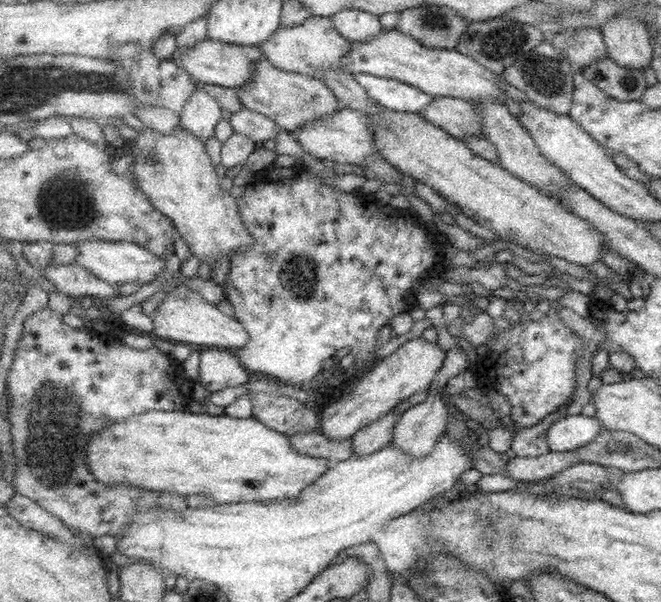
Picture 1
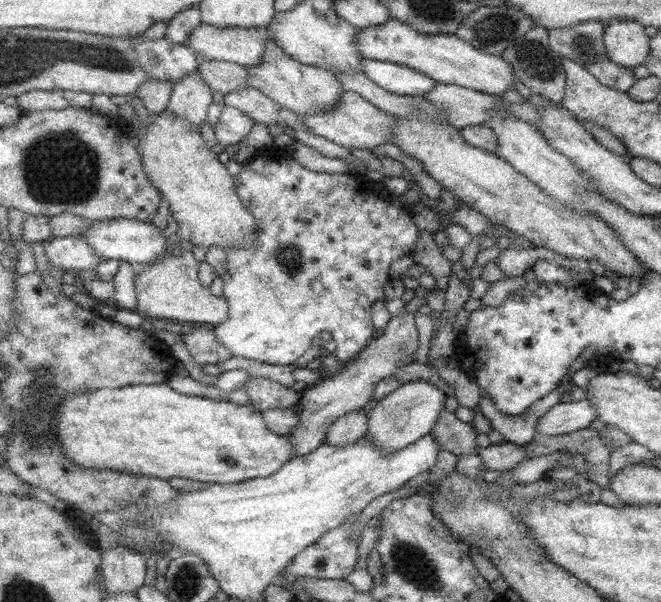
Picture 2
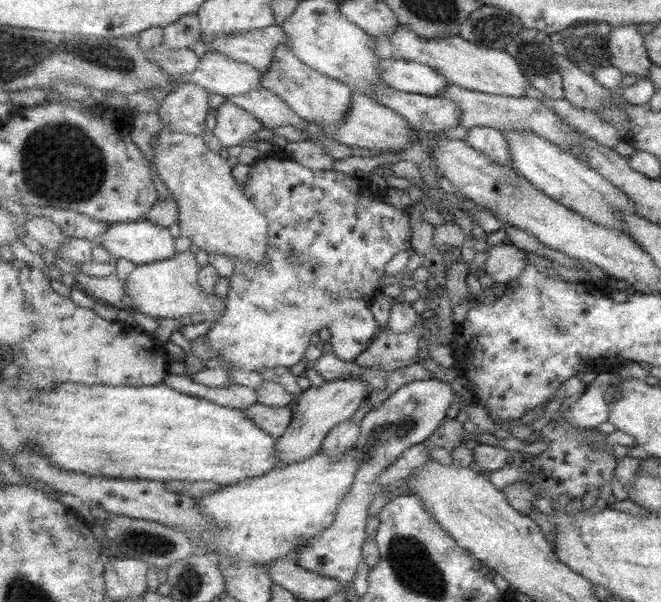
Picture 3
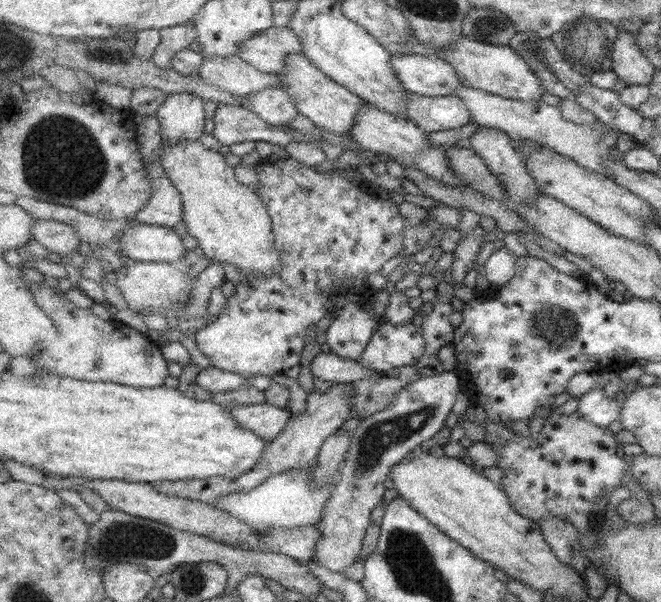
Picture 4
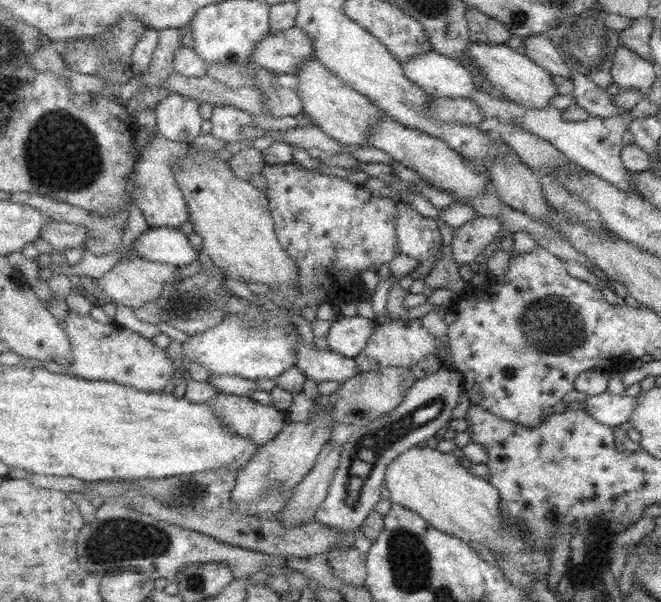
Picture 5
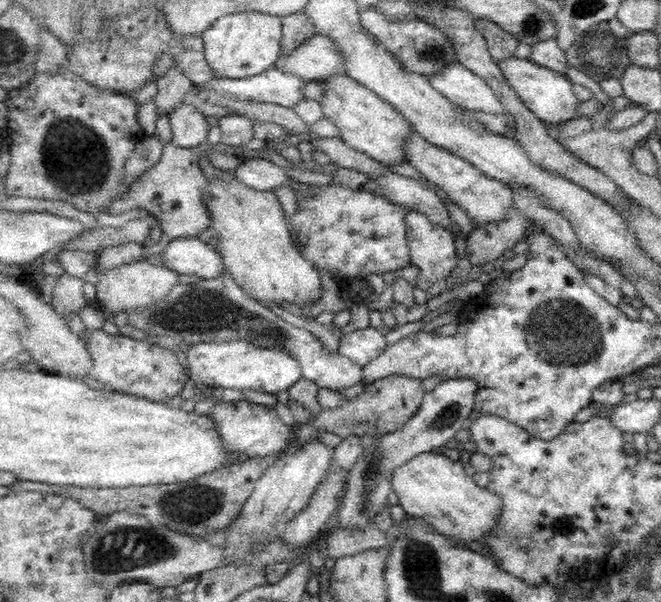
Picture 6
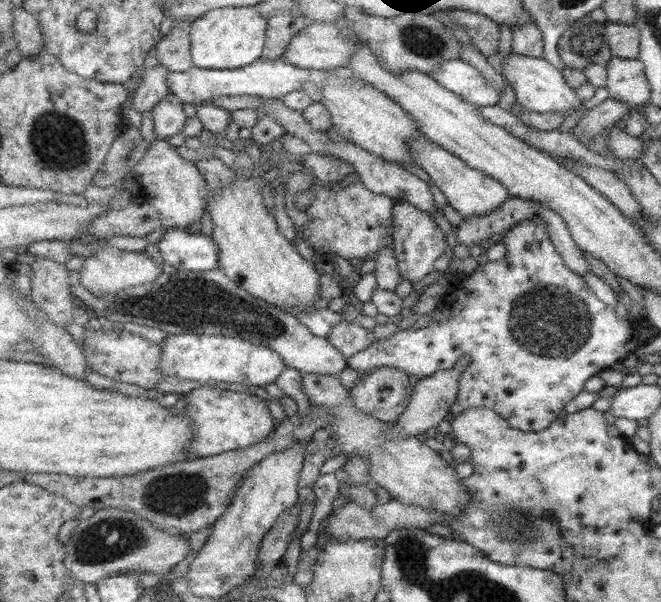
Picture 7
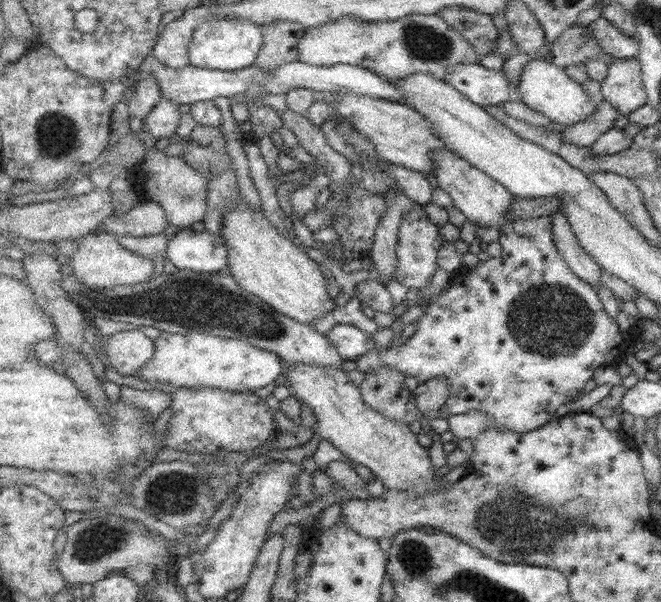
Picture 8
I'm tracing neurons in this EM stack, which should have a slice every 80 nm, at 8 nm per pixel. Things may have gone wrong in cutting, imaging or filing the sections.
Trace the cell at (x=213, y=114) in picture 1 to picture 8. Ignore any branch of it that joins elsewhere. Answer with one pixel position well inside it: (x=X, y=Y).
(x=163, y=122)

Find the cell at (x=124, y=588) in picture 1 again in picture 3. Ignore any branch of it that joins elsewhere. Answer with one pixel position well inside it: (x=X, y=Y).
(x=126, y=578)

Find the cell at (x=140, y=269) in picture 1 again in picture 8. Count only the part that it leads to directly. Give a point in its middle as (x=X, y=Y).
(x=189, y=250)

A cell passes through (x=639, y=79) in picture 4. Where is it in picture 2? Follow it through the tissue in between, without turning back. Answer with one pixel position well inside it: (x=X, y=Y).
(x=626, y=43)

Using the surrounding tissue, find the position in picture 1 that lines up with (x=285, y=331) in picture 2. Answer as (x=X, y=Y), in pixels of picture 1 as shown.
(x=298, y=351)

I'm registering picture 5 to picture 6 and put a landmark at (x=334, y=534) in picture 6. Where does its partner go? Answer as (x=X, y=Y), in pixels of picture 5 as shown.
(x=322, y=525)

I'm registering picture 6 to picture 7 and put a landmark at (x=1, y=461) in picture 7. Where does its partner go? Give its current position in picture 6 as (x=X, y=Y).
(x=14, y=470)

